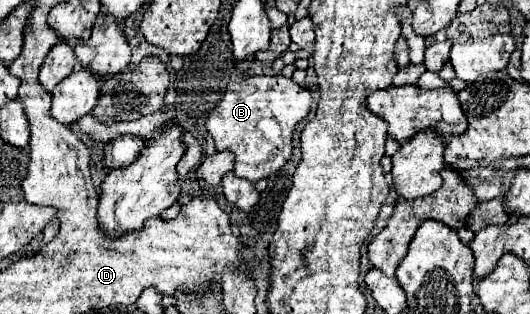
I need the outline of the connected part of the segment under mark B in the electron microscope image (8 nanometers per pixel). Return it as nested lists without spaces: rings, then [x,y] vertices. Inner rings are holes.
[[[282,75],[274,77],[244,77],[242,81],[230,83],[224,91],[222,101],[214,107],[214,111],[206,119],[206,129],[212,135],[216,143],[216,151],[232,151],[236,157],[236,177],[244,177],[252,183],[270,177],[276,173],[292,155],[292,131],[294,127],[308,115],[310,111],[310,91],[302,85],[294,83],[292,79],[286,79]]]

